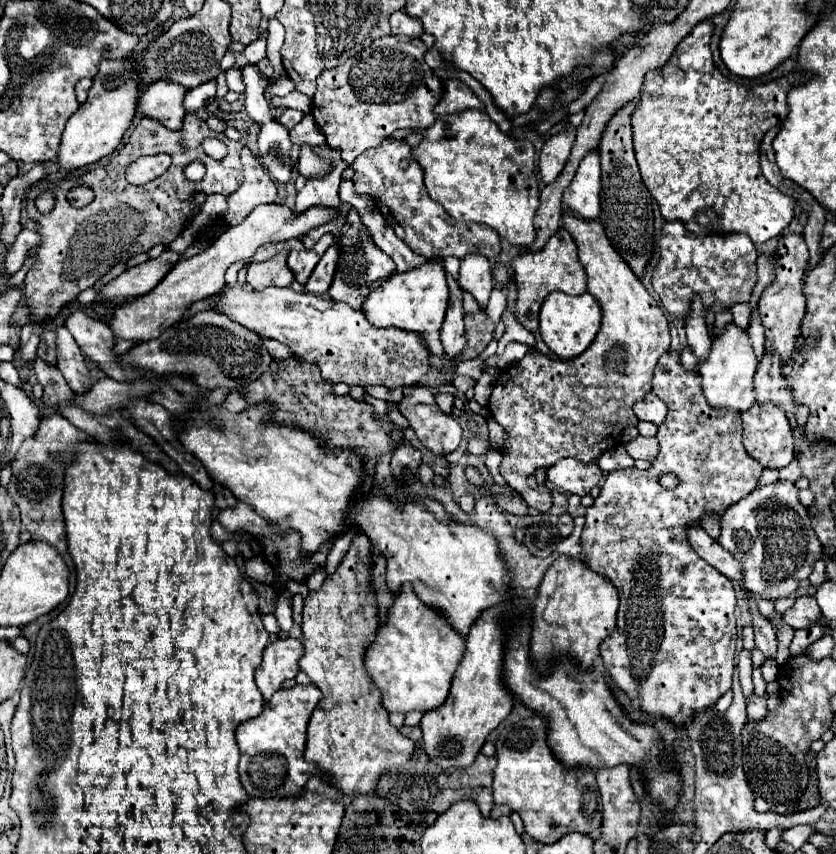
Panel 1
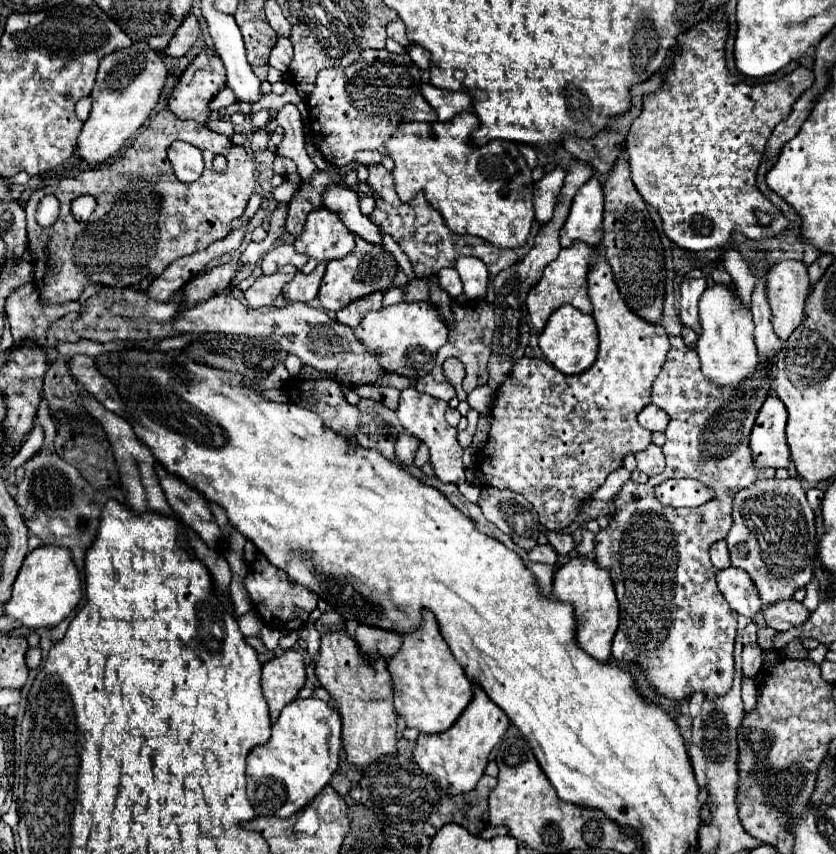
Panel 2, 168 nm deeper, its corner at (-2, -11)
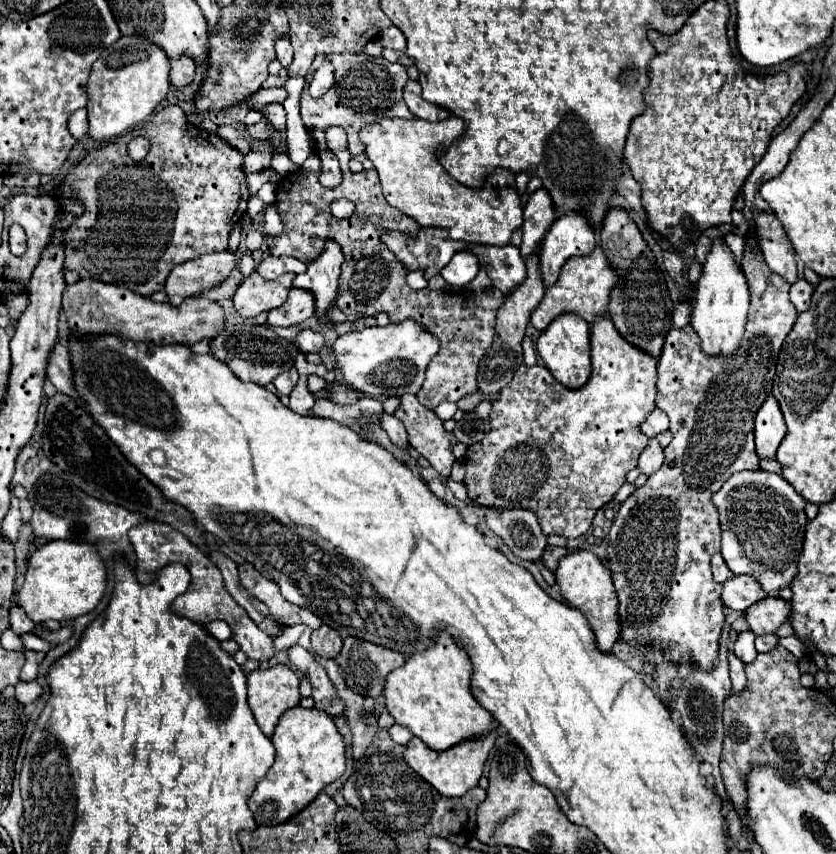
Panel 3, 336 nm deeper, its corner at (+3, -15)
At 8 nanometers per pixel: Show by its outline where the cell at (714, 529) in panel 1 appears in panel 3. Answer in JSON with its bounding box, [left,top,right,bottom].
[712,553,734,583]

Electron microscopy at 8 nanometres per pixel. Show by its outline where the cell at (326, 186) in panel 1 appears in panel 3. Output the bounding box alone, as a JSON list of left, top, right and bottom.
[294,241,344,325]

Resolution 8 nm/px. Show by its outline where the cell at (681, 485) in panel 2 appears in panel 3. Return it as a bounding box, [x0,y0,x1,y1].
[712,471,806,593]

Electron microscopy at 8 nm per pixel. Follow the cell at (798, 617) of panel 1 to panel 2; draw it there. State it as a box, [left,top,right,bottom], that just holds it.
[763,599,811,631]

